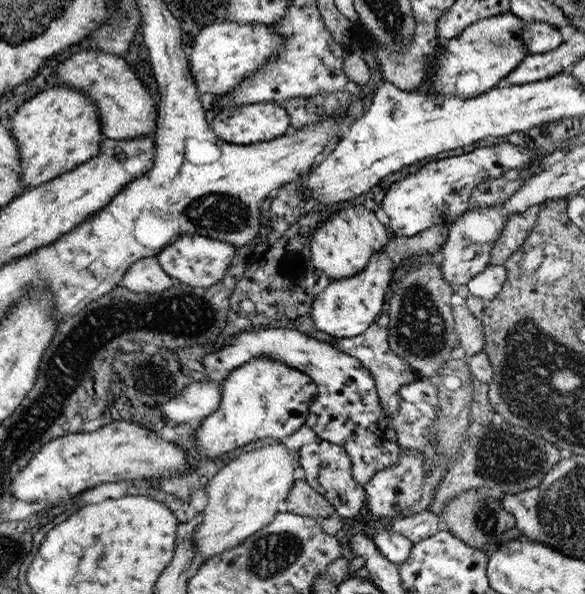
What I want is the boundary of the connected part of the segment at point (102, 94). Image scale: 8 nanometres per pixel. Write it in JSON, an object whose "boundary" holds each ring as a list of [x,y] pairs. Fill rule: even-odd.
{"boundary":[[[96,49],[78,51],[63,59],[56,70],[56,86],[70,86],[88,95],[98,108],[103,135],[110,139],[134,139],[149,135],[157,128],[156,103],[118,55]]]}

